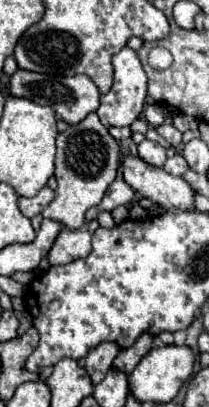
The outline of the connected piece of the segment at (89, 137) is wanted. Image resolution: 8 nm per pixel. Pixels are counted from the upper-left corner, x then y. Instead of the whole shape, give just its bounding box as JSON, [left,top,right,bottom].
[42,113,122,229]

